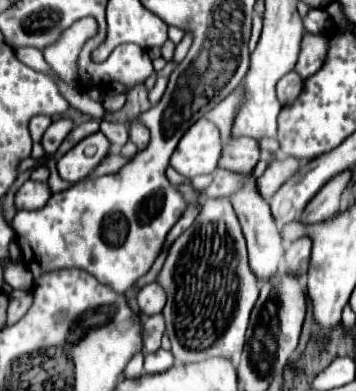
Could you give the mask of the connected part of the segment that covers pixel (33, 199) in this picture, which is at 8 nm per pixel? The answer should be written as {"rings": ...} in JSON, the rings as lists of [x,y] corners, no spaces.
{"rings":[[[28,180],[22,184],[22,188],[16,194],[16,208],[18,210],[22,210],[22,208],[24,210],[40,210],[42,206],[46,206],[50,196],[52,196],[52,192],[46,182]]]}

